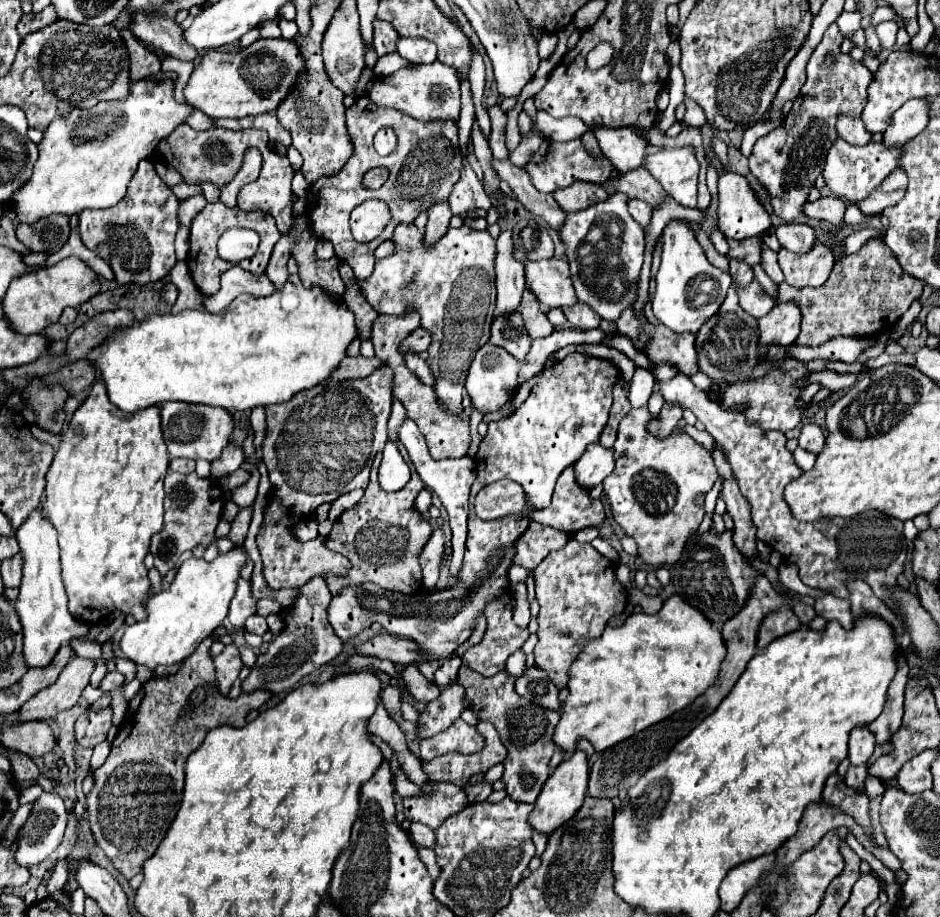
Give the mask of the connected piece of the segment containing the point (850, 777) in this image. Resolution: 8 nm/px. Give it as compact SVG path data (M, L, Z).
M867 763L859 765L859 767L849 767L845 773L845 783L857 791L863 793L863 783L867 779Z

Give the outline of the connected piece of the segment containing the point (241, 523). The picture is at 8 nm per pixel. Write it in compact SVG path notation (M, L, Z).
M241 509L237 519L231 523L231 531L227 537L233 541L235 547L243 547L243 541L245 541L249 523L251 523L251 513L253 513L253 509Z

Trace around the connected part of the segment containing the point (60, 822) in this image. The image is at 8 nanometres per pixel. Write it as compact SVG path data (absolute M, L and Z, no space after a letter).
M43 791L33 801L31 817L17 835L15 861L21 867L33 867L45 861L63 841L67 827L67 809L57 793Z

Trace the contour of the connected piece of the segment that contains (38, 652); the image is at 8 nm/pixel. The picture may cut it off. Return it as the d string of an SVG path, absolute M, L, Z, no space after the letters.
M41 507L27 517L27 521L19 527L15 537L19 541L25 559L23 581L19 587L19 597L15 601L15 609L19 613L25 635L23 655L29 667L47 667L63 643L71 641L73 637L85 635L90 625L73 619L73 615L67 609L67 593L61 581L61 567L59 567L57 531L51 527L49 521L43 519Z

